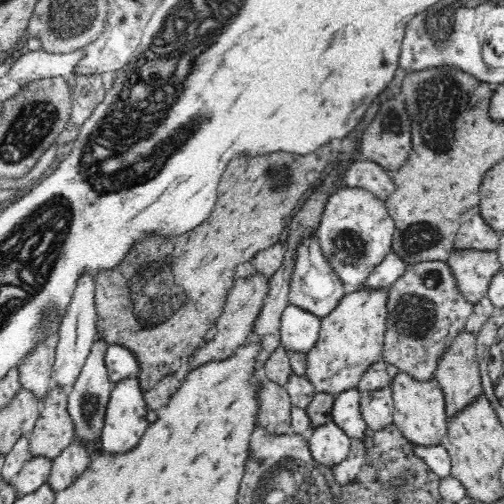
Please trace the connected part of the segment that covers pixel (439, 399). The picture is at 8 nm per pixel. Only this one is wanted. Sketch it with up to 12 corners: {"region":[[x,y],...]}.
{"region":[[435,377],[391,379],[393,423],[411,443],[438,446],[448,428]]}

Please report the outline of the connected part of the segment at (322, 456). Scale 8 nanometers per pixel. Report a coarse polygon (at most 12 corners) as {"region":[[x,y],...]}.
{"region":[[334,421],[307,439],[310,456],[326,467],[340,464],[352,439]]}

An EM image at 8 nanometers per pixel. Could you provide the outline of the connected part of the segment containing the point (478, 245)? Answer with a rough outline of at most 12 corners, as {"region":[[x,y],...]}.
{"region":[[476,206],[460,219],[455,250],[496,251],[500,234]]}

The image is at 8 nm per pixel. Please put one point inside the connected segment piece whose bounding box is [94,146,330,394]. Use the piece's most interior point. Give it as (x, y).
(171, 294)

